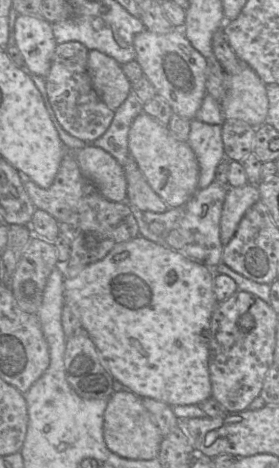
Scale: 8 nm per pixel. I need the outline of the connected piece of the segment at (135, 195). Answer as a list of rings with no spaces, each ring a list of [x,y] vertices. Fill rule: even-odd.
[[[130,155],[124,171],[127,179],[127,201],[141,211],[163,213],[169,209],[167,204],[151,188],[136,161]]]

